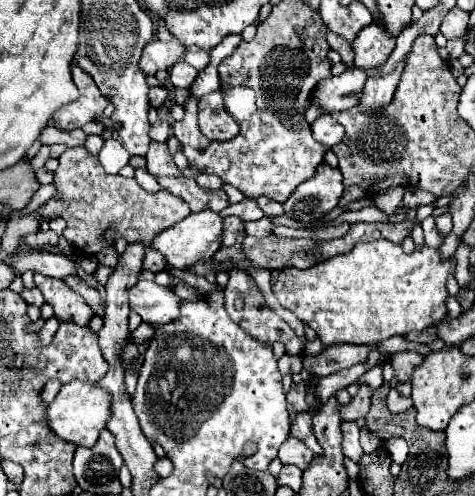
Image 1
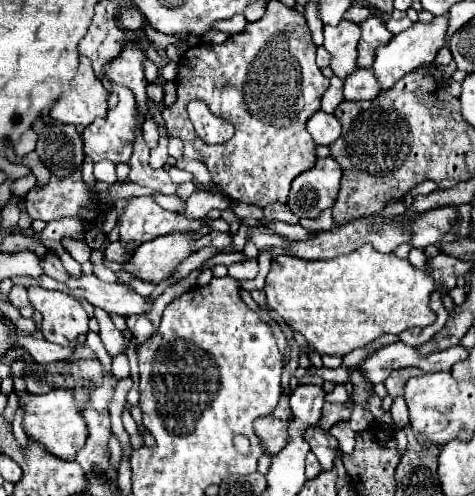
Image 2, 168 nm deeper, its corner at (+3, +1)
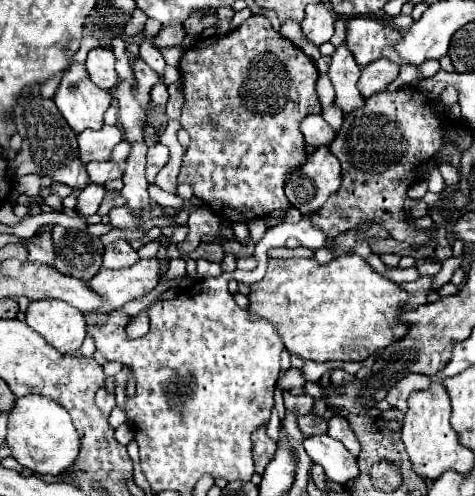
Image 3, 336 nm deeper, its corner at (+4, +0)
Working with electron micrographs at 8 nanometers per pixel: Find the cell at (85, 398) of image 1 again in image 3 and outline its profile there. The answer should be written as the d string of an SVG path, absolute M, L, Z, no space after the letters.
M25 395L15 401L13 411L9 413L7 443L13 451L13 457L23 467L39 475L63 473L67 467L75 463L79 453L79 435L71 423L69 413L63 405L41 395Z

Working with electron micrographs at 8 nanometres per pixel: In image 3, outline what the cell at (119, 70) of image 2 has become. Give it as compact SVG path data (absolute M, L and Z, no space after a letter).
M91 49L89 57L85 61L87 73L91 81L105 91L114 87L118 82L118 74L115 70L115 55L111 49Z

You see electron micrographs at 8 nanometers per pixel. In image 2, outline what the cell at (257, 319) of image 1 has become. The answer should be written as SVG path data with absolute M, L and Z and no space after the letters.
M244 258L236 264L232 264L228 268L228 274L236 280L248 280L248 278L256 278L258 276L258 262L256 258Z

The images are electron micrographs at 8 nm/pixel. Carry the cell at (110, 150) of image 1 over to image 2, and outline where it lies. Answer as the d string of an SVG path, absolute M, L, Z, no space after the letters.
M100 162L94 164L94 176L98 182L106 182L106 184L114 184L116 182L116 166L112 162Z

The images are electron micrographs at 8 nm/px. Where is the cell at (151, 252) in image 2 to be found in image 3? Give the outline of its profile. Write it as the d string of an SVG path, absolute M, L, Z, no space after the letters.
M155 255L149 259L139 259L135 265L125 269L101 269L89 281L95 291L101 291L101 295L105 295L105 307L101 307L101 313L115 311L127 301L143 297L155 289L161 277L161 265L163 261L159 261Z

